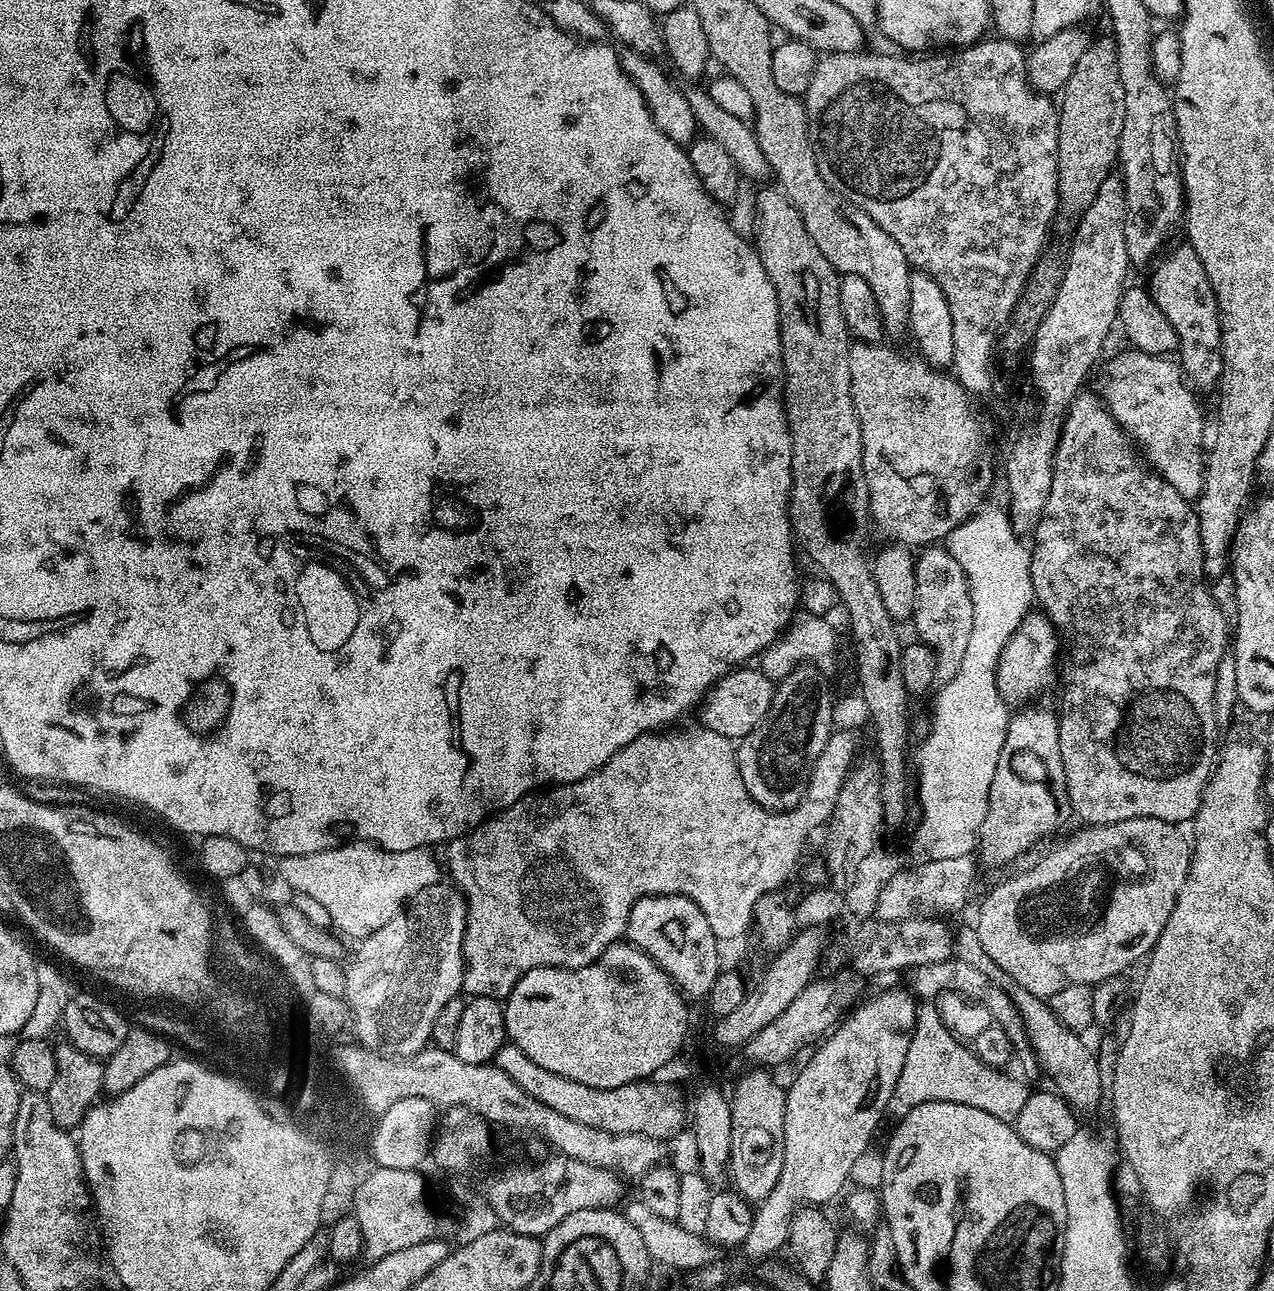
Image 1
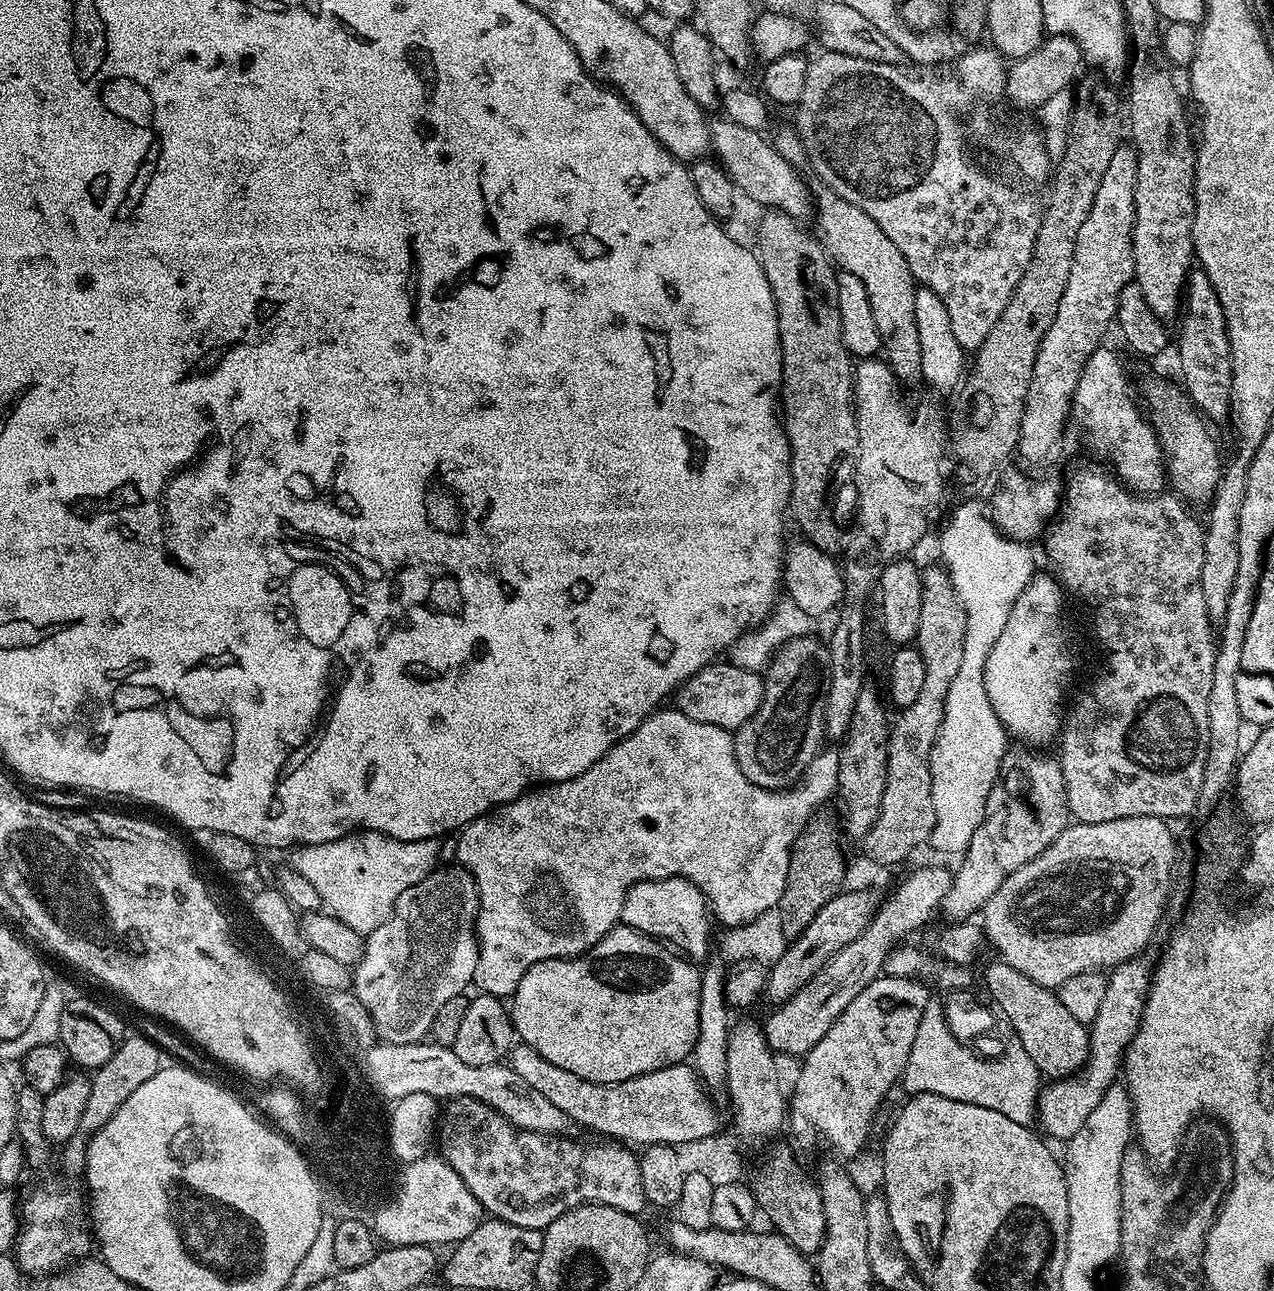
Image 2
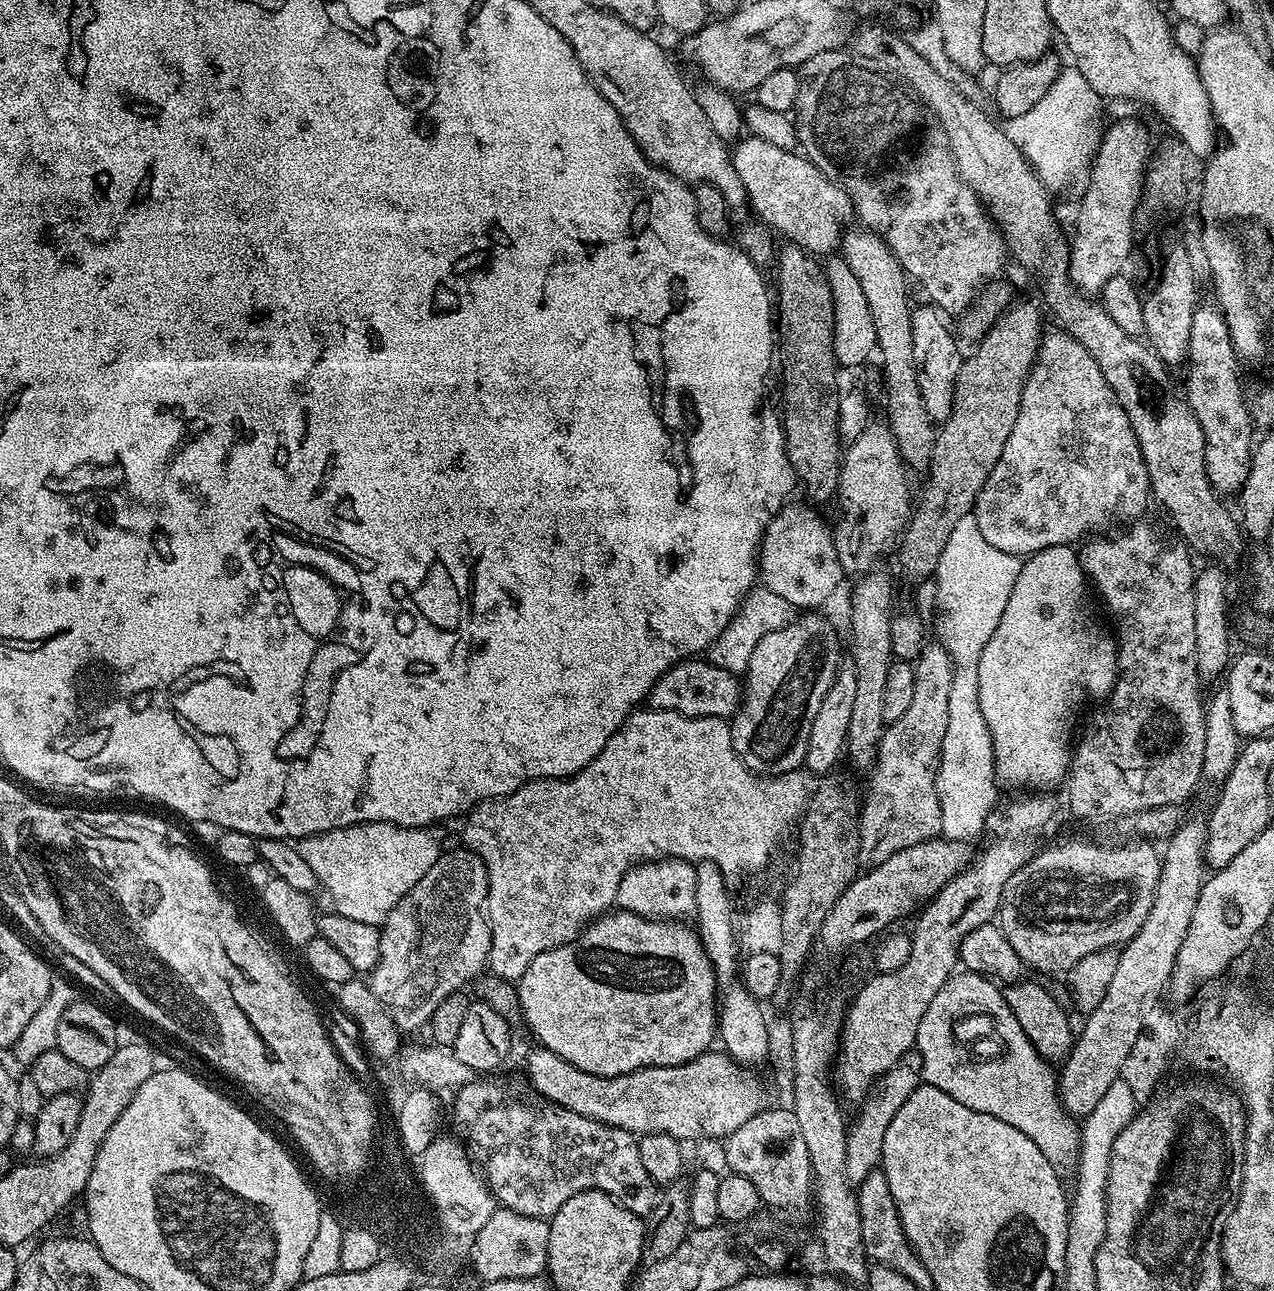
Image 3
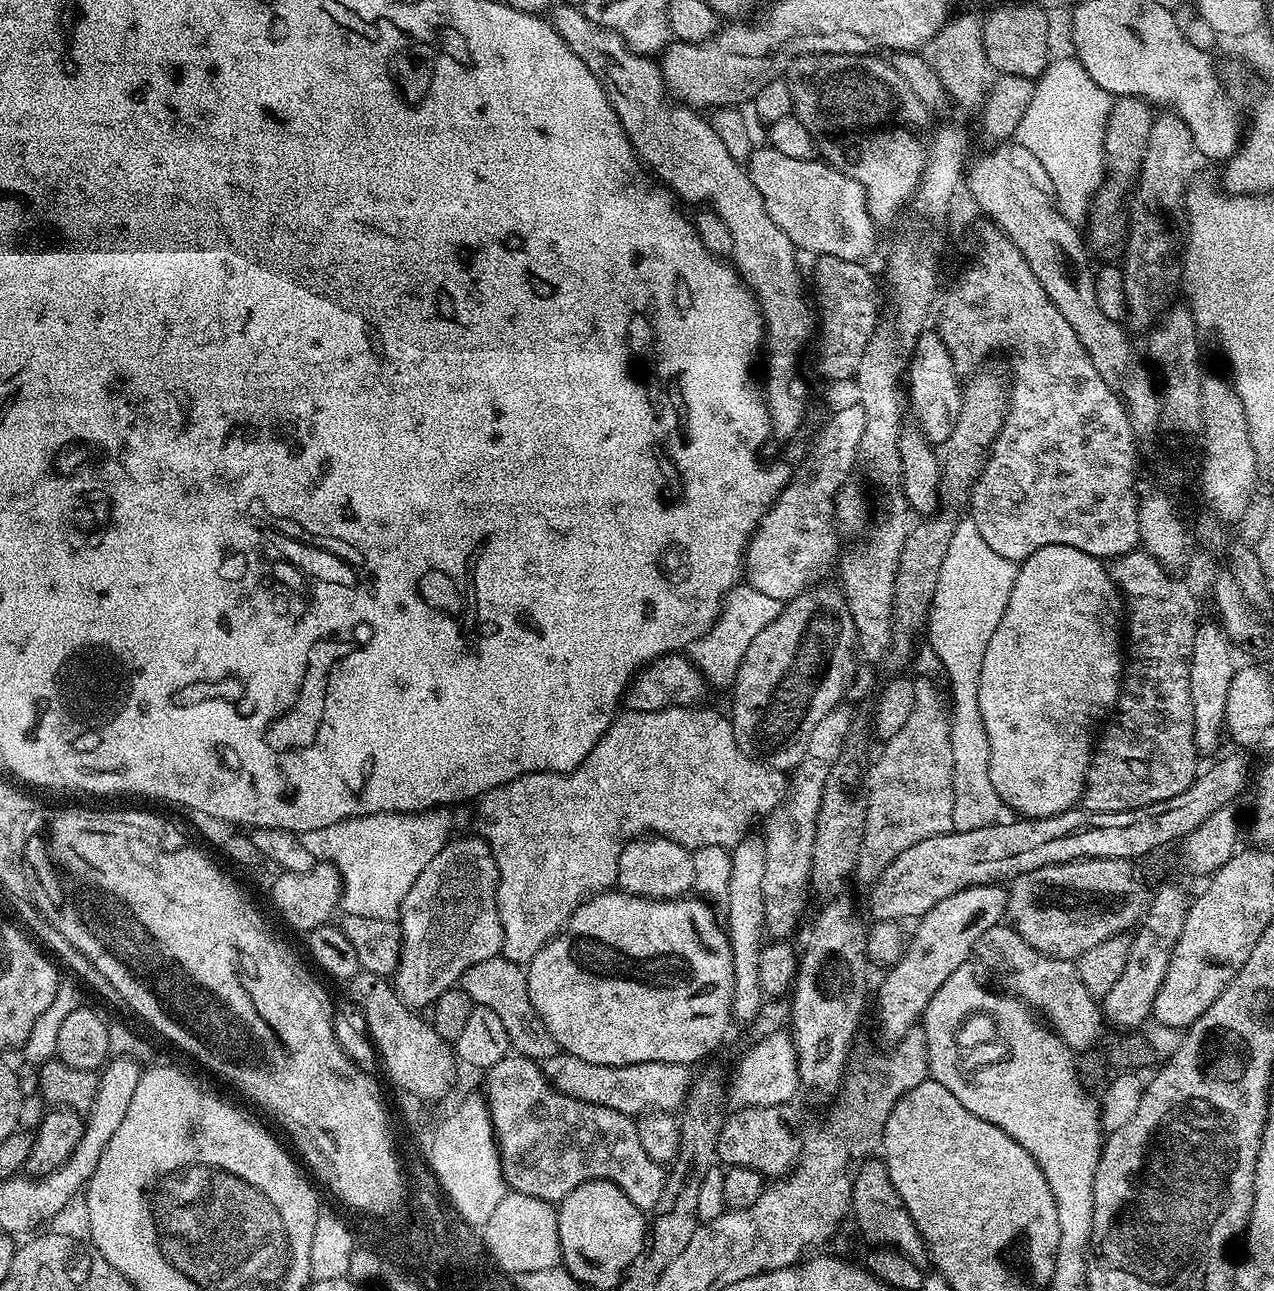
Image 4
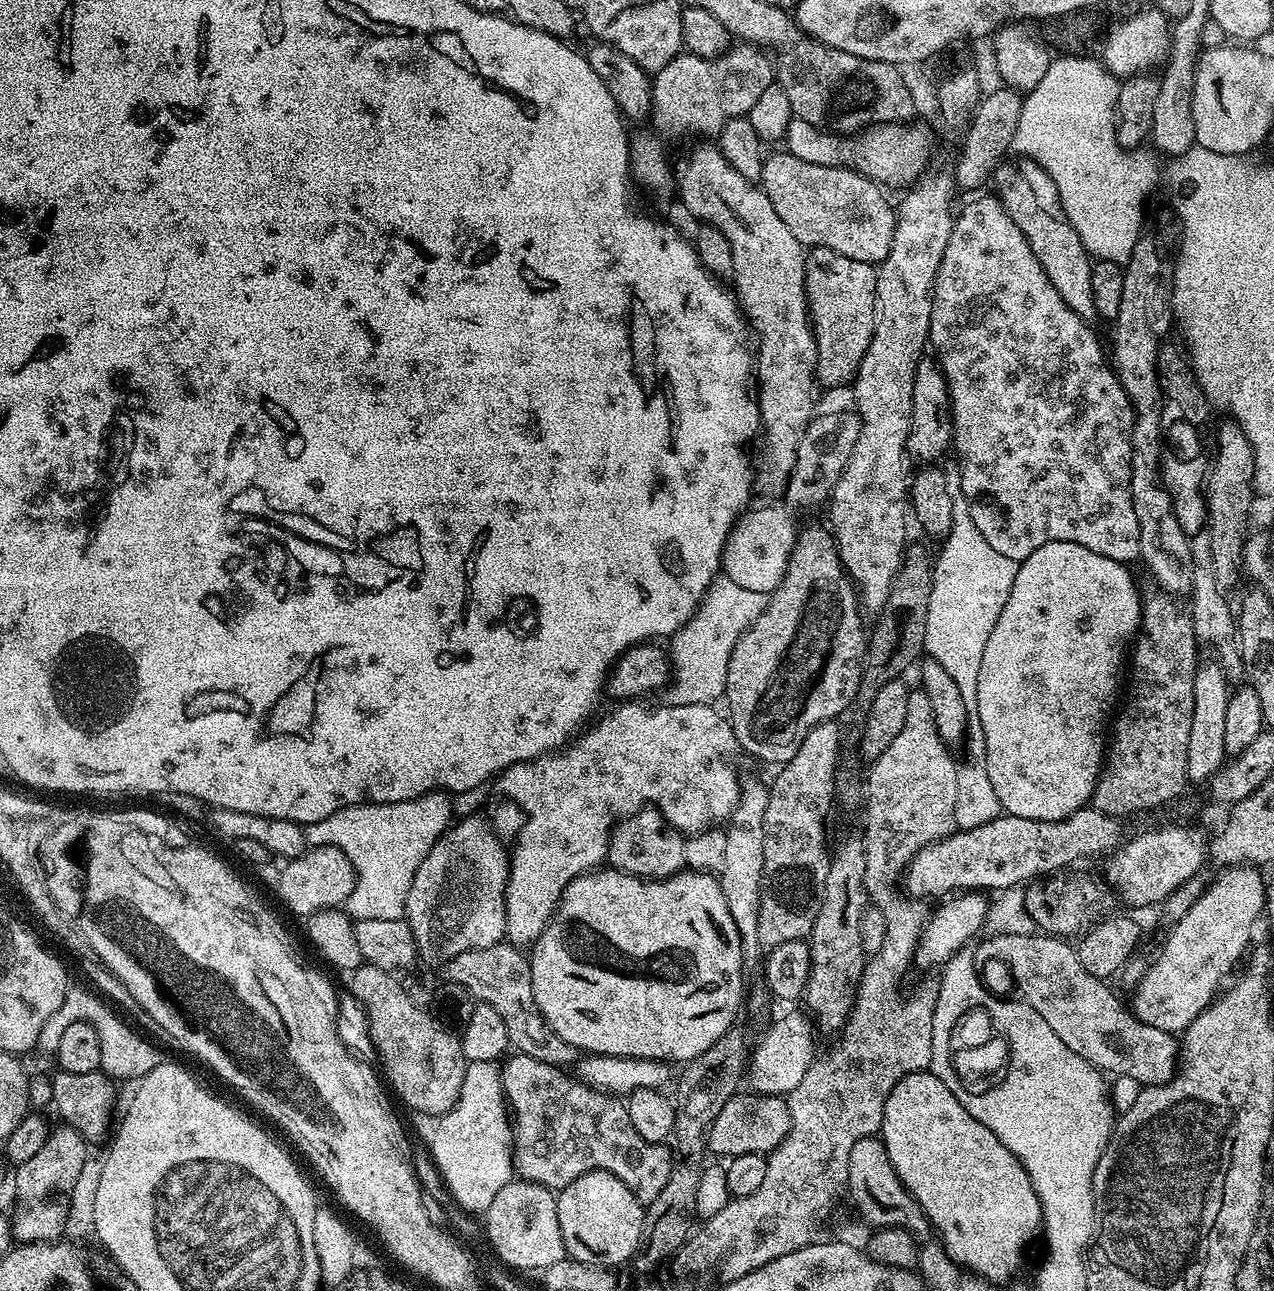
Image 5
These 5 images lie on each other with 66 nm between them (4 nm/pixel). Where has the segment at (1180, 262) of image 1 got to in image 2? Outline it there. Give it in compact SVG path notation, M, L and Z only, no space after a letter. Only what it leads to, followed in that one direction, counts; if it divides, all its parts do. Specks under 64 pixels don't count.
M1202 270L1188 273L1182 295L1180 322L1180 376L1192 403L1209 421L1229 419L1232 411L1232 359L1226 314L1210 278Z

